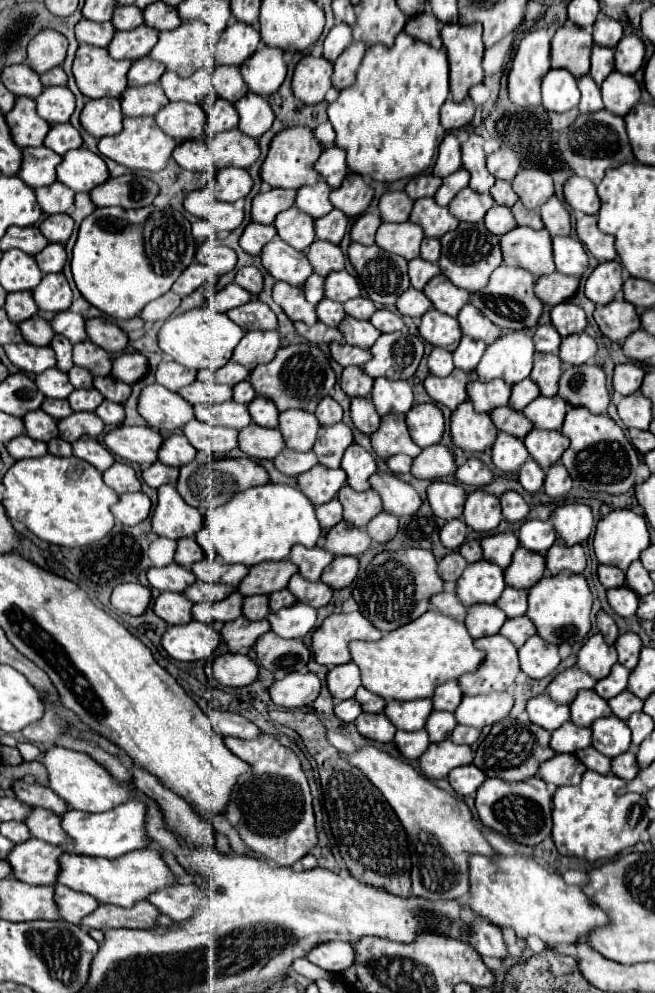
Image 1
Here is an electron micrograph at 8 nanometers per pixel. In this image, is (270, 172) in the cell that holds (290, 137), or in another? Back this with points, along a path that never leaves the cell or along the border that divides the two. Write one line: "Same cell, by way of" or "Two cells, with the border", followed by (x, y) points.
Same cell, by way of (277, 157)

